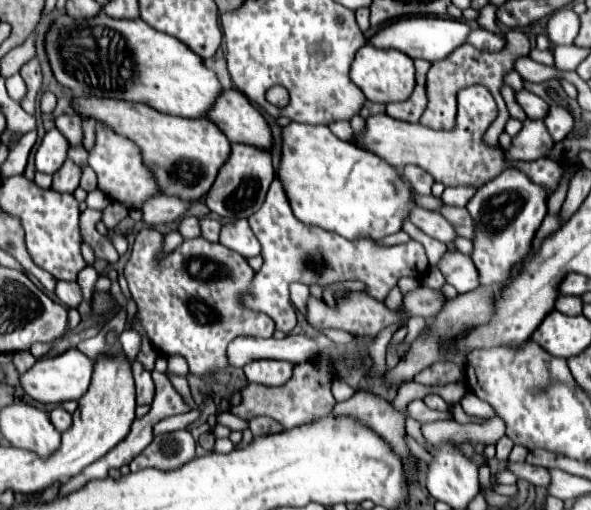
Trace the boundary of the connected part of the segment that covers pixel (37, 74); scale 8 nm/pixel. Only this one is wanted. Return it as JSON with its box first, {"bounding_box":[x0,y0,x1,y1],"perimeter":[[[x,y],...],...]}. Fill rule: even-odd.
{"bounding_box":[21,57,43,113],"perimeter":[[[33,57],[31,61],[27,61],[23,67],[21,67],[21,75],[27,83],[27,95],[21,103],[21,107],[27,111],[27,113],[35,113],[35,103],[37,103],[37,97],[41,93],[41,83],[43,83],[43,73],[41,73],[41,65],[39,65],[39,59]]]}

